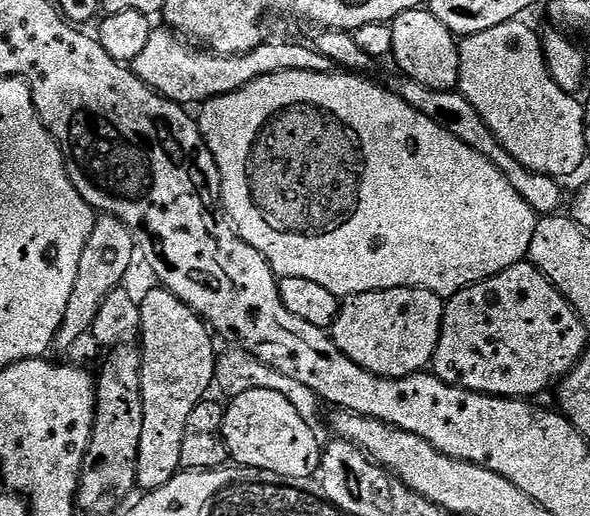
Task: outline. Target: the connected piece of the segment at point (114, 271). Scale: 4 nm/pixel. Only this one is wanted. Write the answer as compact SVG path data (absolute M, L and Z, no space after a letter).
M112 214L96 217L93 232L85 244L85 252L81 252L81 268L77 268L77 284L73 284L73 296L69 296L69 305L65 307L65 316L55 334L54 345L67 350L75 346L79 338L87 338L91 325L97 320L97 308L109 296L109 292L120 289L124 285L123 277L137 262L137 247L133 232L121 220Z

